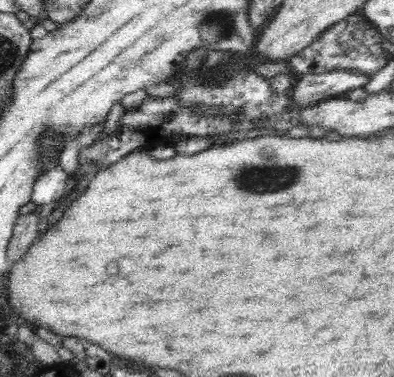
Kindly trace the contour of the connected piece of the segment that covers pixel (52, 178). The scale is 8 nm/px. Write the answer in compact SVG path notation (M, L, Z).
M60 164L50 166L34 183L31 202L39 205L58 201L66 192L68 178L69 174L60 167Z

